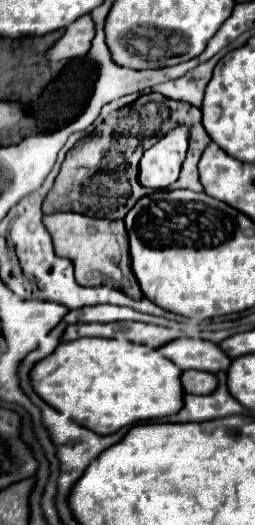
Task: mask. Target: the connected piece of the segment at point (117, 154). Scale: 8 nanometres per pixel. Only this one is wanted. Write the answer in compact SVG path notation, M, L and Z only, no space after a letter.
M143 94L133 104L123 106L109 114L103 124L81 138L69 152L61 166L59 176L55 178L53 190L47 194L43 202L43 214L53 212L79 212L93 218L123 218L133 208L133 204L147 194L147 188L139 184L139 160L141 154L153 146L159 136L165 136L175 126L189 128L189 150L183 162L179 180L171 184L171 188L189 188L195 192L203 192L197 174L197 162L211 142L205 126L201 122L201 110L187 106L185 102L169 100L161 94Z

